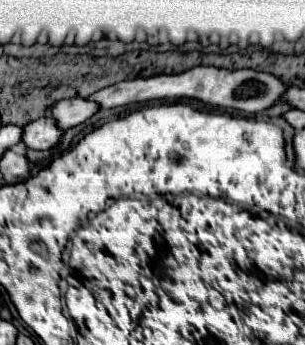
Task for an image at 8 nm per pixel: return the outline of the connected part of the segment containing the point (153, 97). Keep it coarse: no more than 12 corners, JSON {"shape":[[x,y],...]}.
{"shape":[[193,67],[109,85],[99,109],[161,99],[257,113],[287,89],[253,69]]}

